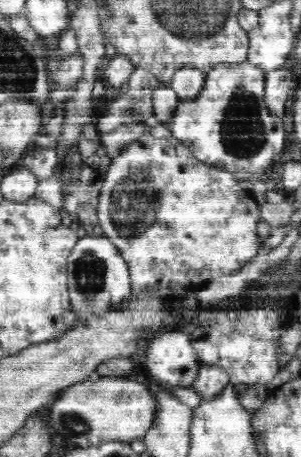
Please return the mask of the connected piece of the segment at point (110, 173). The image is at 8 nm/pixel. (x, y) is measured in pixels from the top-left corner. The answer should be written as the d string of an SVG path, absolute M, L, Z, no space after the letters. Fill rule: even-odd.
M147 131L133 141L127 149L122 149L115 157L112 157L111 165L108 162L103 168L103 185L100 189L96 212L105 235L111 239L111 243L117 247L117 251L121 252L122 259L129 266L133 296L139 297L139 295L151 295L153 293L153 295L162 297L162 299L165 299L165 297L174 299L177 295L185 295L188 291L197 291L203 283L209 280L240 270L252 257L257 255L259 245L262 244L257 235L257 223L261 221L261 210L259 210L259 204L254 201L252 195L239 187L239 181L231 173L227 173L225 169L215 165L209 167L209 165L201 163L191 155L188 147L185 147L184 143L181 145L181 143L183 142L173 136L165 137L165 139L155 139Z

